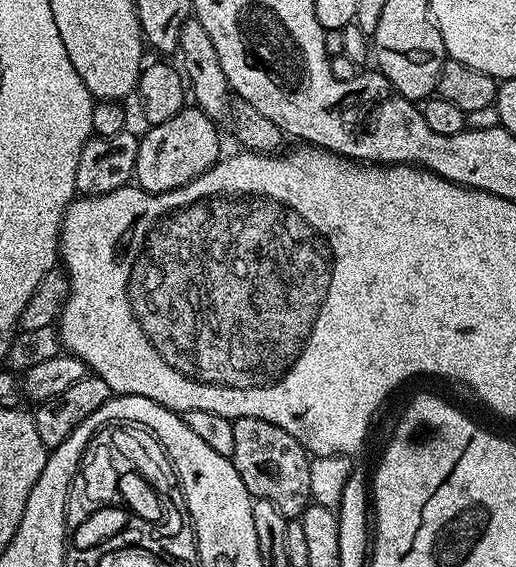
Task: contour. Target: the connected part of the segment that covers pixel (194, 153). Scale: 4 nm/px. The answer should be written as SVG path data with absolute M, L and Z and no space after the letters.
M186 106L174 114L170 122L151 125L147 129L149 132L139 137L135 183L148 192L169 192L198 178L221 159L220 136L216 128L217 121L211 120L195 106Z

